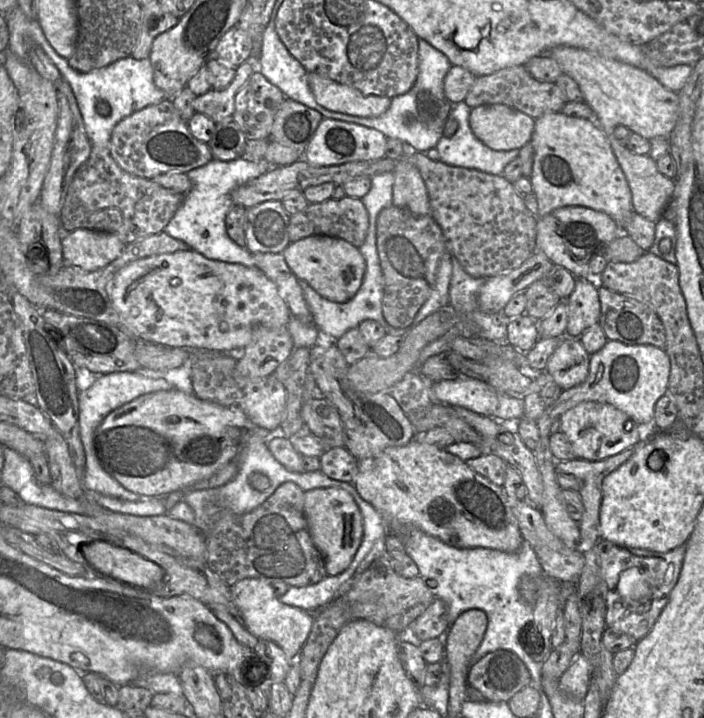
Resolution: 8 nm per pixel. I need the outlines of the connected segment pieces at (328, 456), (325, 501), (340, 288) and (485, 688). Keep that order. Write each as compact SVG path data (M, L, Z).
M346 447L328 448L319 459L320 471L327 477L353 483L358 472L358 461Z
M317 488L304 493L304 514L310 537L325 559L327 575L336 575L351 564L363 539L363 517L353 497L340 488Z
M313 235L289 243L282 252L297 279L306 281L319 295L336 303L344 303L359 290L366 262L357 247L331 236Z
M495 650L486 654L468 672L468 685L477 689L485 701L509 702L509 700L531 682L530 674L524 663L508 650Z

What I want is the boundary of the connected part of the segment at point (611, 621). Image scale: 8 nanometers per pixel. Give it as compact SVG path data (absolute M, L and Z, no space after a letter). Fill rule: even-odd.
M600 539L597 543L601 573L607 585L606 628L625 633L636 641L645 637L667 605L683 564L686 546L666 553L628 549Z

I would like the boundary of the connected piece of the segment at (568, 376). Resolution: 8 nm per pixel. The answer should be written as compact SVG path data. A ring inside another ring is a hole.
M564 336L548 360L545 372L548 372L562 390L568 390L583 383L589 374L590 354L578 338Z

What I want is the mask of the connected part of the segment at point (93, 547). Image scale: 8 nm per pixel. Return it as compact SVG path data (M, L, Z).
M103 541L84 546L85 560L113 581L140 589L150 589L162 578L162 570L142 557Z

